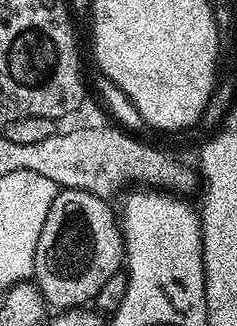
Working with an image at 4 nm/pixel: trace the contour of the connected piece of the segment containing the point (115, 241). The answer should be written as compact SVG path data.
M66 187L58 190L51 209L47 209L47 221L43 221L43 233L35 249L32 282L36 283L43 293L46 304L53 309L68 309L86 306L103 289L107 277L118 274L123 267L125 240L121 238L121 225L118 216L109 208L106 200L100 199L79 189Z

